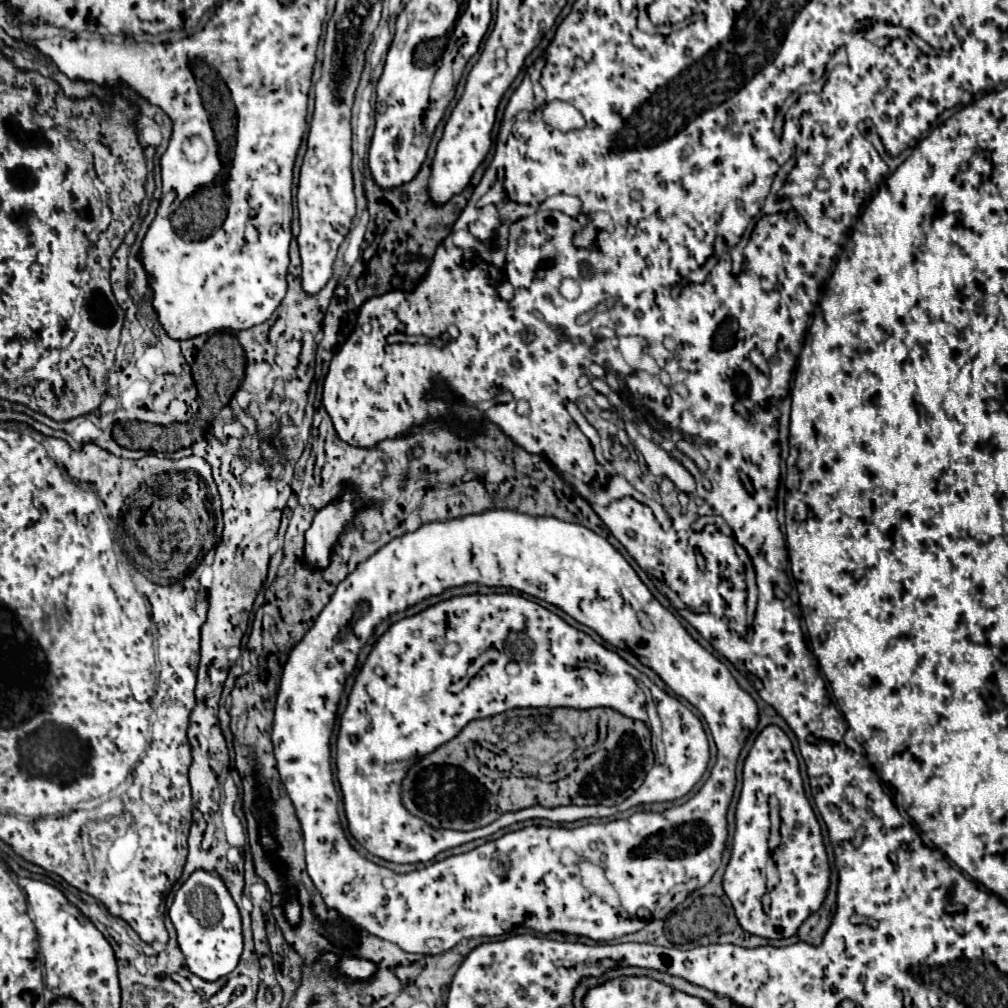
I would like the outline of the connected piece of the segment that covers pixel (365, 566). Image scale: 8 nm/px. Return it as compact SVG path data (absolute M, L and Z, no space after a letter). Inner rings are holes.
M496 508L494 510L486 510L482 514L470 514L470 516L464 516L464 518L454 518L454 520L448 520L448 522L430 522L430 524L424 524L420 526L416 532L410 532L410 534L404 534L404 536L398 536L394 538L392 542L388 542L386 546L382 546L376 554L372 554L372 558L364 560L344 582L340 582L340 586L336 588L334 596L330 598L328 606L322 610L322 614L318 616L318 620L314 622L314 626L308 630L308 634L296 644L296 650L292 650L284 670L282 670L282 678L280 678L280 688L278 688L278 698L276 698L276 718L274 718L274 732L272 732L272 742L274 742L274 754L276 754L276 762L278 762L278 772L280 772L280 778L286 786L286 792L288 796L292 798L292 804L296 808L296 816L302 824L302 832L304 832L304 844L306 844L306 868L308 868L308 876L312 878L314 886L318 888L318 892L322 894L324 902L338 910L344 918L348 918L350 922L354 922L356 926L368 930L370 934L378 936L378 938L384 938L388 942L394 942L398 944L402 950L406 952L418 952L418 954L444 954L448 952L450 948L454 948L456 944L460 944L464 938L482 938L482 936L488 936L488 938L494 938L494 936L502 936L506 932L510 932L514 926L526 926L526 928L532 928L540 934L548 934L548 932L562 932L562 934L574 934L574 936L586 936L590 940L596 940L596 942L610 942L614 938L620 938L620 936L626 936L626 934L632 934L632 932L638 932L646 926L646 922L654 919L665 919L669 914L680 904L684 902L684 898L694 892L696 888L704 886L710 882L712 874L716 872L716 868L720 866L720 858L722 858L722 850L724 850L724 842L726 842L726 810L728 810L728 804L732 800L732 794L734 794L734 784L736 784L736 760L738 760L738 754L748 738L748 734L756 728L758 724L758 706L754 702L754 698L744 692L738 682L732 678L730 670L718 660L714 658L712 654L708 654L686 630L684 626L652 596L652 592L646 588L646 584L638 578L638 574L634 572L634 568L624 560L624 556L606 540L602 538L600 534L580 526L580 524L570 524L570 522L564 522L564 520L558 520L558 518L534 518L528 514L522 514L522 512L516 512L516 510L500 510ZM464 584L482 584L482 586L502 586L502 588L514 588L514 590L520 590L524 594L530 594L534 598L540 598L548 604L554 604L558 608L562 608L568 616L572 616L576 622L592 628L596 634L600 634L608 644L616 646L616 648L622 648L622 650L630 650L644 666L652 668L678 696L686 698L690 704L694 704L700 714L704 716L710 732L712 732L712 738L716 742L717 748L717 760L712 768L712 776L704 782L704 786L700 788L700 792L696 796L692 796L688 802L680 804L680 806L672 806L668 808L666 812L662 814L646 814L646 812L640 812L640 814L634 814L632 818L626 818L626 820L612 820L610 824L608 822L602 822L602 824L588 824L588 826L582 826L582 828L574 828L574 830L566 830L566 828L524 828L524 830L518 830L518 832L508 832L504 834L502 838L498 840L492 840L492 842L486 842L466 854L458 854L458 856L450 856L446 860L440 860L431 863L425 868L420 870L414 870L414 872L408 872L408 874L398 874L390 868L384 866L378 866L374 862L370 862L368 858L362 858L352 846L350 842L346 840L344 836L344 830L340 826L340 818L338 818L338 794L336 794L336 788L334 788L334 778L332 778L332 768L330 768L330 734L332 734L332 728L334 728L334 722L336 722L336 712L338 712L338 702L340 702L340 696L344 692L344 682L346 678L354 672L356 668L356 662L358 662L358 652L362 650L362 646L366 644L366 640L370 640L370 636L374 634L374 628L384 620L388 618L390 614L396 614L396 612L402 612L402 610L408 610L410 606L414 604L420 604L422 600L430 598L430 596L438 596L442 594L444 590L448 588L454 588L454 586L464 586ZM564 848L572 848L574 852L578 854L584 854L586 858L590 858L592 862L600 864L606 872L606 878L612 880L618 896L622 898L620 902L620 908L612 908L608 904L604 904L596 894L588 892L584 886L582 886L582 878L580 878L580 872L574 868L574 866L564 866L560 856L562 856L562 850ZM428 940L438 940L434 942L434 946L428 944Z

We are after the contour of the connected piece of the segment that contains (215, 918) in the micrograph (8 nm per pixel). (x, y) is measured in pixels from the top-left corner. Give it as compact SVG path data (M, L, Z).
M196 870L176 892L168 916L178 932L178 946L192 974L206 982L216 982L238 966L242 954L240 912L218 874Z

